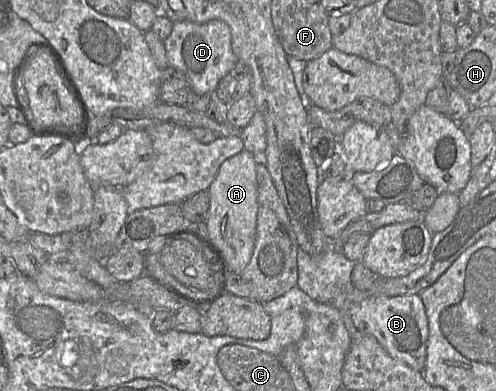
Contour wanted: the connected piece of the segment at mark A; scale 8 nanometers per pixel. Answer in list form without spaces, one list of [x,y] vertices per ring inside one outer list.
[[[243,149],[225,160],[208,189],[207,240],[219,254],[226,272],[241,275],[251,260],[256,241],[258,183],[254,155]]]

